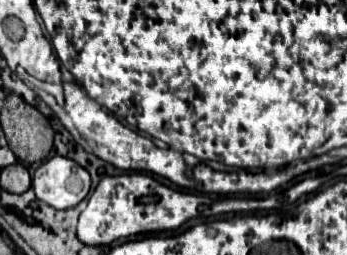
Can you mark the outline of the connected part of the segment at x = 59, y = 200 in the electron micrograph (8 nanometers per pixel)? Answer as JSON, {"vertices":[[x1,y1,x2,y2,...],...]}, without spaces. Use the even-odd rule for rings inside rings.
{"vertices":[[63,156,45,160,33,174,35,196,55,210,77,206,89,194,89,186,89,172]]}

